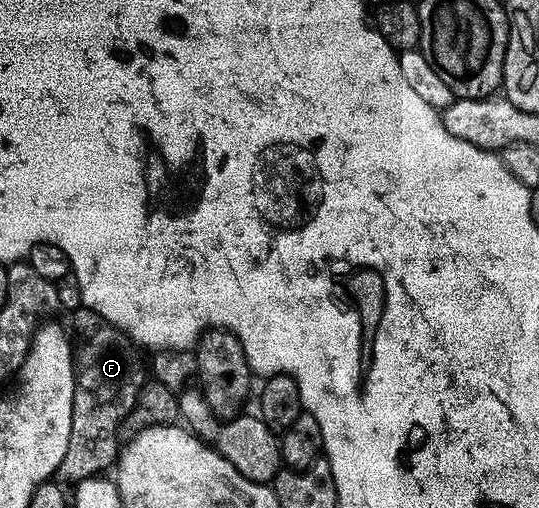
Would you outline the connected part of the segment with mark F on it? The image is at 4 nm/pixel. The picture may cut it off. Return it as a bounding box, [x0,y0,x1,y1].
[56,307,147,485]

